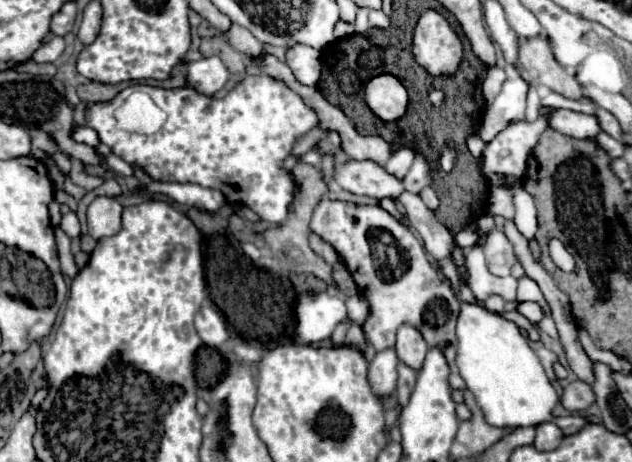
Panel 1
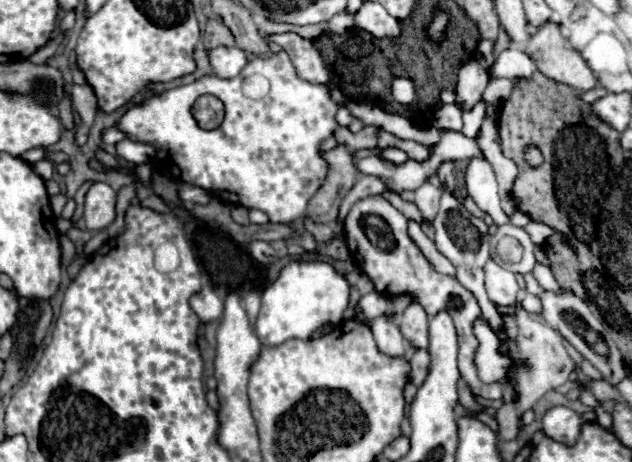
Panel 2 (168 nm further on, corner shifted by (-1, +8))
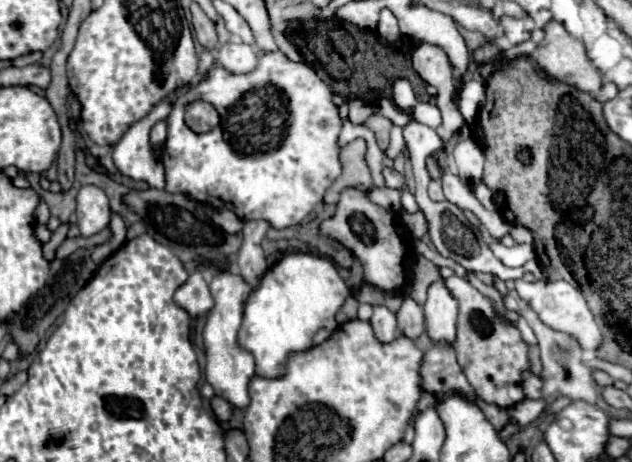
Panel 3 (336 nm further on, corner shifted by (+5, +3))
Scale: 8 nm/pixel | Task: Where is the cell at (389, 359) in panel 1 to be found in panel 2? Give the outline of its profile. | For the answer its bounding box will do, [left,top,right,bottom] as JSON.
[372,315,404,357]

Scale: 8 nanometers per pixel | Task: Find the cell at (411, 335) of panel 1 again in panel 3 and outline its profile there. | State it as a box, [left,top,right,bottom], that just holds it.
[398,298,424,338]

